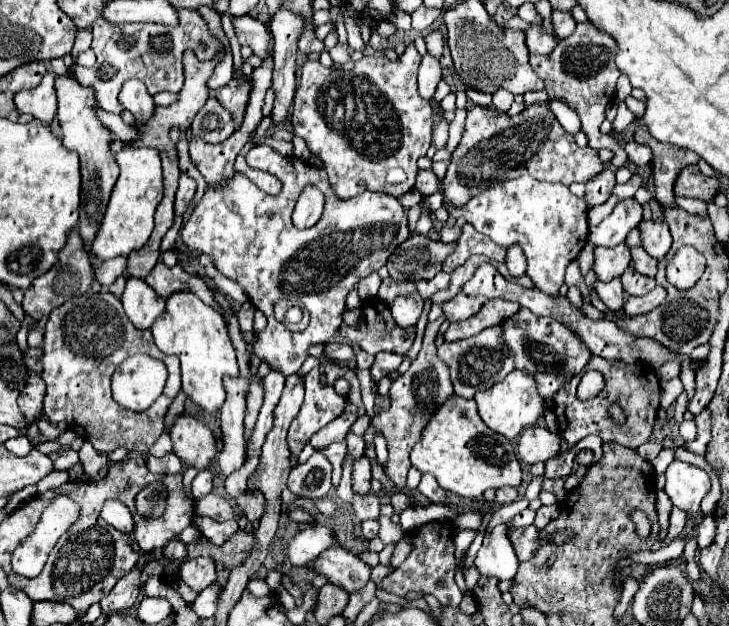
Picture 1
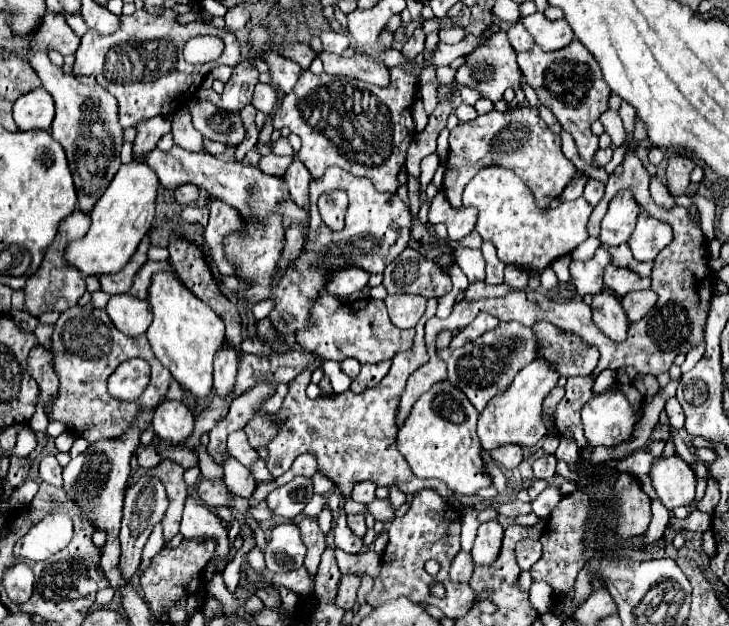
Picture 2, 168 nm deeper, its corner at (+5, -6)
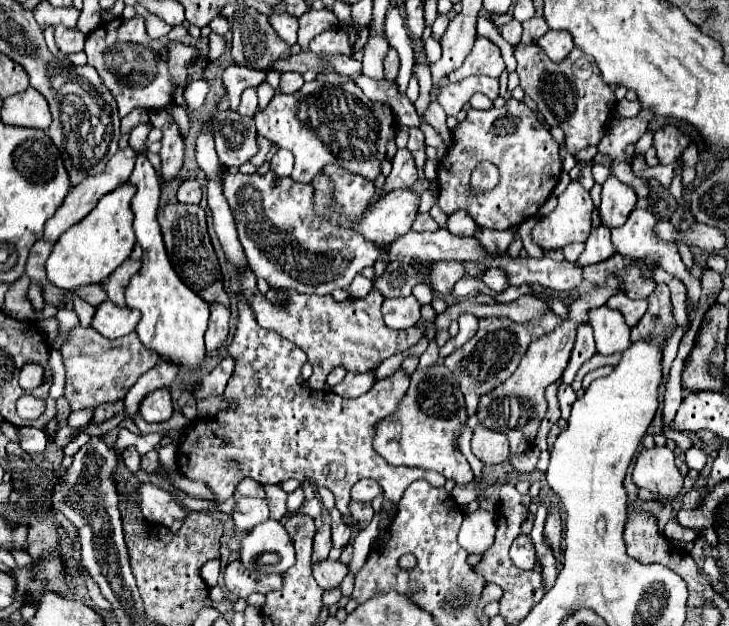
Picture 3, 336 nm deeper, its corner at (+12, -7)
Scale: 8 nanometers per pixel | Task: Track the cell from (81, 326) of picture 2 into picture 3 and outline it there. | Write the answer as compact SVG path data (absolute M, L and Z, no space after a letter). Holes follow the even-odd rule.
M76 326L70 330L68 338L60 346L60 354L66 366L66 386L64 386L64 398L68 400L70 408L76 410L94 410L100 404L124 400L126 392L136 384L136 380L152 370L160 356L156 352L144 348L144 344L138 340L136 332L110 340L100 336L92 326Z

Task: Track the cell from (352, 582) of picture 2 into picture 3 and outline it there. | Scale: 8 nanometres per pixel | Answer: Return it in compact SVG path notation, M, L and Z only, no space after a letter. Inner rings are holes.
M328 558L328 560L314 566L314 578L316 578L318 586L326 592L334 590L334 588L340 588L340 584L346 576L348 576L348 568L340 560L330 560Z

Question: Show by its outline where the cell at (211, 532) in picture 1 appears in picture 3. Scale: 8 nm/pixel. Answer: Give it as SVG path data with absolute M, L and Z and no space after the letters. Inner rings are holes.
M150 482L140 484L138 494L142 500L142 514L152 524L172 526L174 520L184 520L188 514L188 510L182 508L180 502L168 490L162 490Z

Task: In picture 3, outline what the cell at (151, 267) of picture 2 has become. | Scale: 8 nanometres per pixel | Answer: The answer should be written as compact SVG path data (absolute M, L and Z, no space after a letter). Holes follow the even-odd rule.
M126 260L120 268L114 270L114 274L110 274L110 278L106 280L106 292L108 292L108 298L118 304L118 306L124 306L126 304L126 286L128 286L128 280L140 270L140 262L134 262L134 260Z

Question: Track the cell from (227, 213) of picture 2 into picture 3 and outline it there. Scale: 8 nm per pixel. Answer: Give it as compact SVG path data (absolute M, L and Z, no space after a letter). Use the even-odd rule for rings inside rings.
M228 262L228 274L230 274L230 288L236 296L244 296L248 300L248 306L256 314L256 320L262 328L276 330L282 338L294 342L298 348L302 348L308 354L308 360L314 368L308 386L314 390L322 390L326 384L326 376L332 368L344 366L350 372L368 372L378 368L378 364L398 352L404 352L412 348L422 332L418 328L408 330L390 330L386 328L380 306L382 296L380 292L372 290L366 298L348 298L346 302L336 302L332 296L308 296L298 292L288 292L290 304L288 310L280 310L276 304L270 304L258 290L256 290L256 276L250 270L250 266L238 268Z

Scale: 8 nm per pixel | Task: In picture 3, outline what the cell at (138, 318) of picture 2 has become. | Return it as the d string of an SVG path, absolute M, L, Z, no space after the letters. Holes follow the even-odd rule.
M106 300L96 308L92 326L100 330L102 336L114 340L114 338L130 334L136 328L138 320L140 320L140 312L136 312L134 308L128 308L128 306L120 308L112 304L110 300Z

